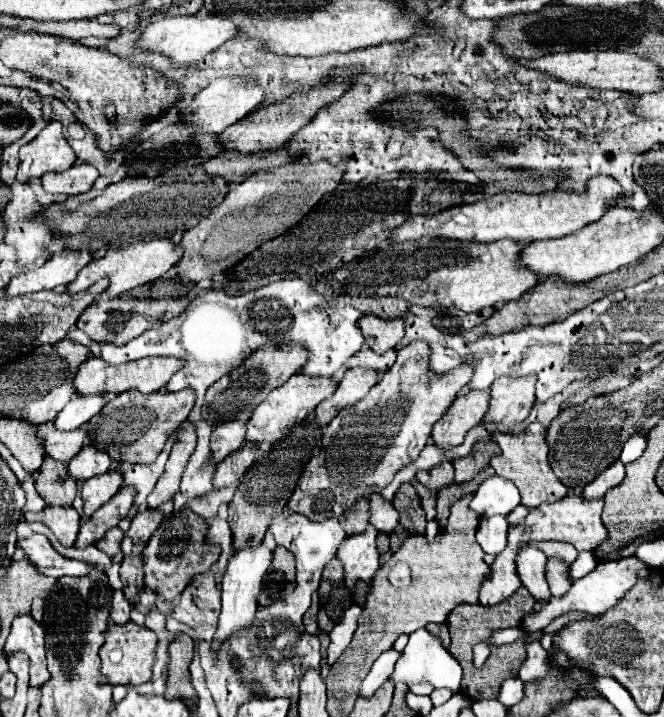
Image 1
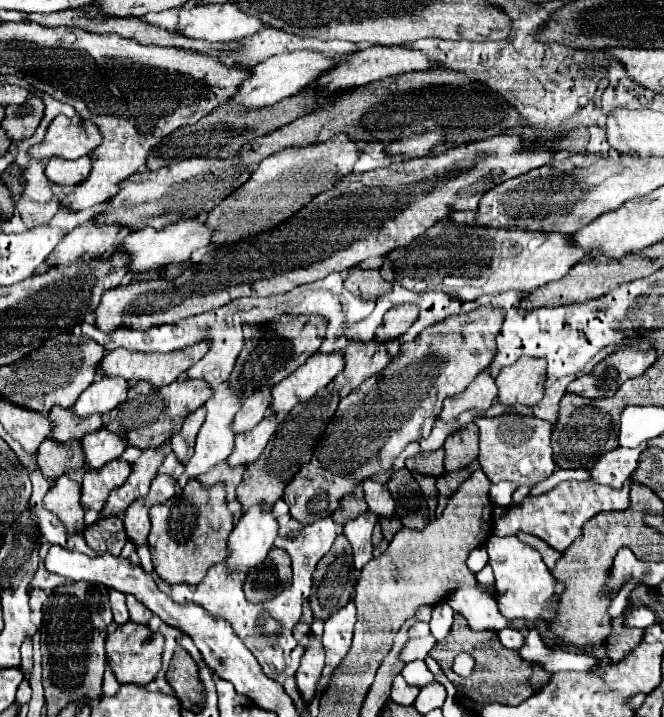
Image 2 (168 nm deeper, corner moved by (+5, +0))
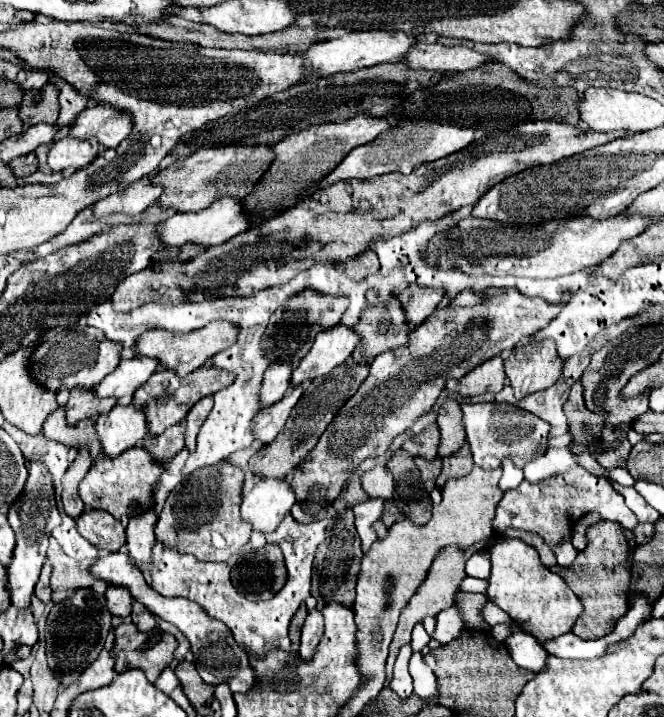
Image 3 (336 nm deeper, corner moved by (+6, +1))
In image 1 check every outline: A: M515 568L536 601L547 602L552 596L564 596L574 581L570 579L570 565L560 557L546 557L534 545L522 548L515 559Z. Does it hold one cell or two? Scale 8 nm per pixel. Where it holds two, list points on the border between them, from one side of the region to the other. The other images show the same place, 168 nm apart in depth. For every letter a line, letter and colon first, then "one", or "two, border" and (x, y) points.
A: two, border (547, 557), (545, 577), (552, 595)

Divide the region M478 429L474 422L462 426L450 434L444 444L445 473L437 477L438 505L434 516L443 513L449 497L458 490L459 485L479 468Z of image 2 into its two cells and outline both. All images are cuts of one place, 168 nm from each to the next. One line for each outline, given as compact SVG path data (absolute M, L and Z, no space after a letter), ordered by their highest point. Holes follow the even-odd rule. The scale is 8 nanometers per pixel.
M474 422L450 434L444 444L446 472L459 471L478 458L478 429Z
M477 460L470 462L466 468L461 468L459 471L453 471L451 473L445 471L442 476L437 477L436 488L438 489L438 505L434 516L438 517L443 513L446 503L449 501L449 497L458 490L459 485L475 471L475 468L479 468Z

